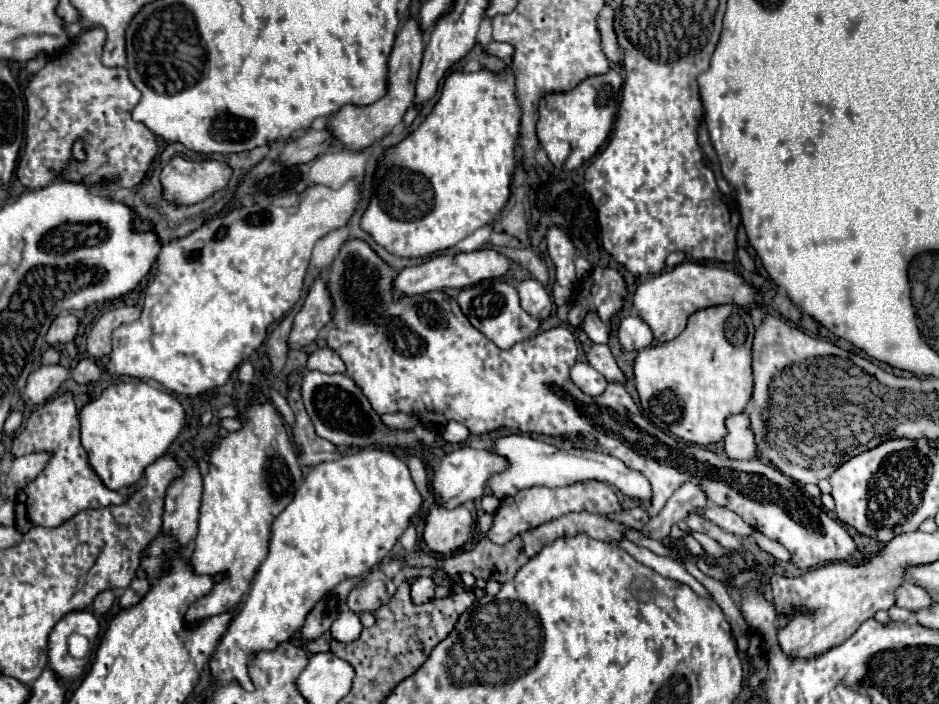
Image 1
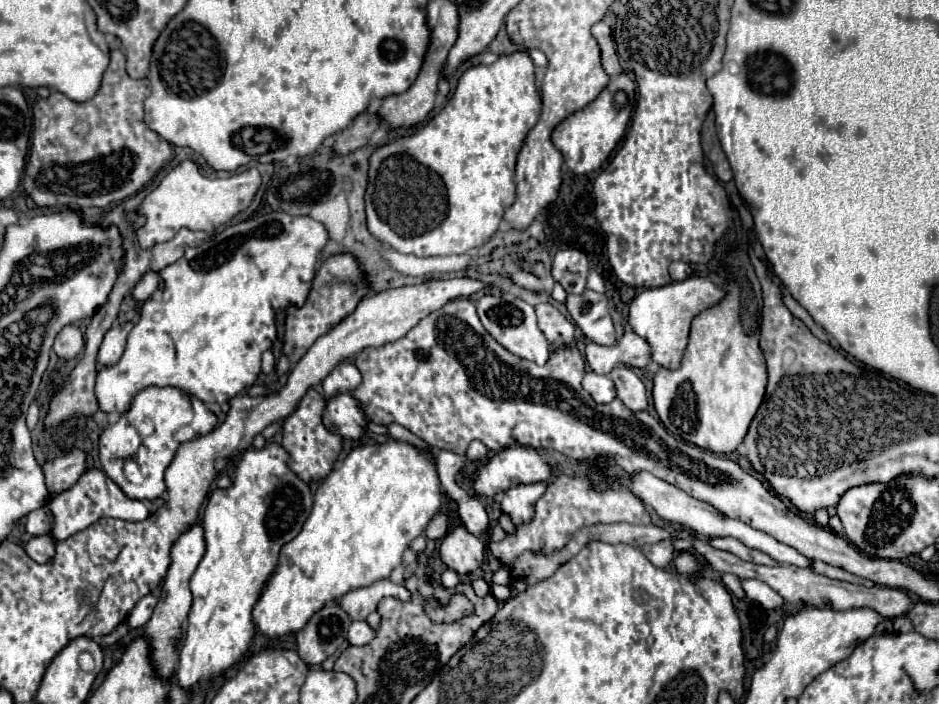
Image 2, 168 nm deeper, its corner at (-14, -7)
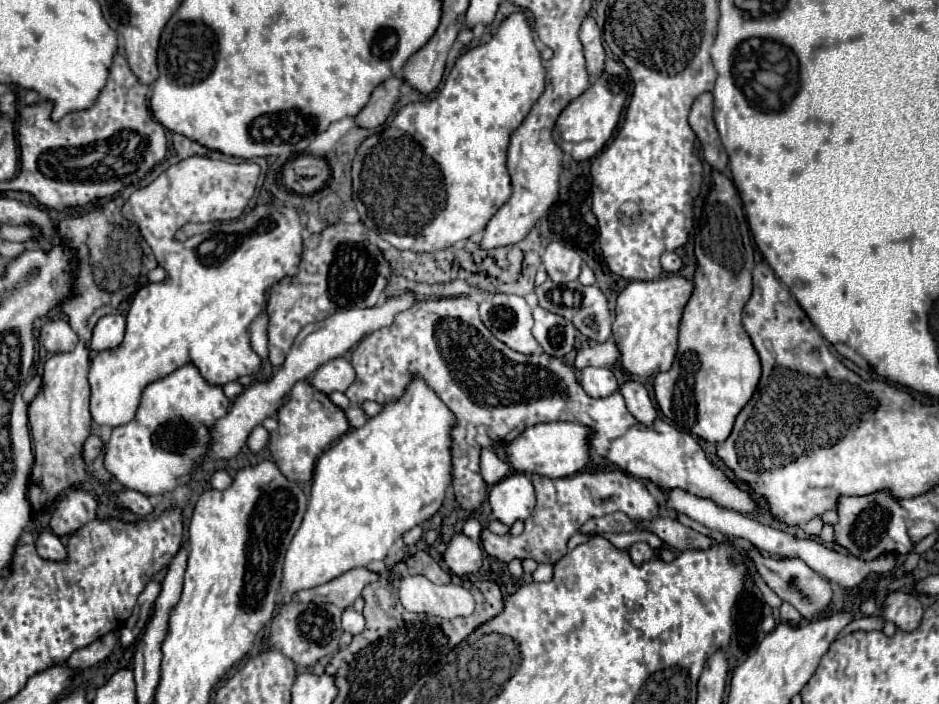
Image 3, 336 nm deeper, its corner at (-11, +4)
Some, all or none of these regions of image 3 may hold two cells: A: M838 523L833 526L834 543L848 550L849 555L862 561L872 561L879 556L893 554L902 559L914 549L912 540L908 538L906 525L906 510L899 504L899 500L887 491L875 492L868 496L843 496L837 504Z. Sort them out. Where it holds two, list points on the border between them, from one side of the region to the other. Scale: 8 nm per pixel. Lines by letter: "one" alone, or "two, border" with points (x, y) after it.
A: one

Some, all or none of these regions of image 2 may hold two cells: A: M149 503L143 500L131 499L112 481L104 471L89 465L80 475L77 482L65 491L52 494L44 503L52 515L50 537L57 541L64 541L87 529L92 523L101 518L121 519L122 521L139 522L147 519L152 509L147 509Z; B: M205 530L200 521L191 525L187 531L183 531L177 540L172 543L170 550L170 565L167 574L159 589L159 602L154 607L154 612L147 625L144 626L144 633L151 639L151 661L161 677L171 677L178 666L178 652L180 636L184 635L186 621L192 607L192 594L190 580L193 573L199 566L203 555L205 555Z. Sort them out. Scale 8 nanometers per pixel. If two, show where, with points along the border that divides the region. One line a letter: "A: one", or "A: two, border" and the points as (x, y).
A: one
B: one

